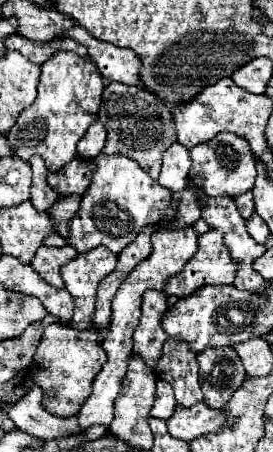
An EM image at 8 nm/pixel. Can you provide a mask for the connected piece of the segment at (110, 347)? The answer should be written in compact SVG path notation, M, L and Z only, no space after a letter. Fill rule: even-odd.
M185 228L185 230L169 230L169 232L157 232L153 234L151 242L153 242L153 252L147 260L143 260L141 264L135 266L135 270L125 278L125 282L119 286L115 298L113 298L113 314L111 314L111 332L103 342L103 350L107 354L107 362L103 366L103 370L97 374L95 382L93 382L93 392L87 398L87 402L83 404L83 408L79 410L77 418L79 418L79 426L83 430L87 430L93 424L105 424L109 426L113 420L113 402L121 390L121 380L127 372L127 360L131 356L131 348L133 348L133 330L137 328L139 316L141 316L141 296L145 290L163 290L167 280L175 274L179 274L183 270L183 266L191 260L191 256L195 254L197 248L197 238L199 234L193 228Z

